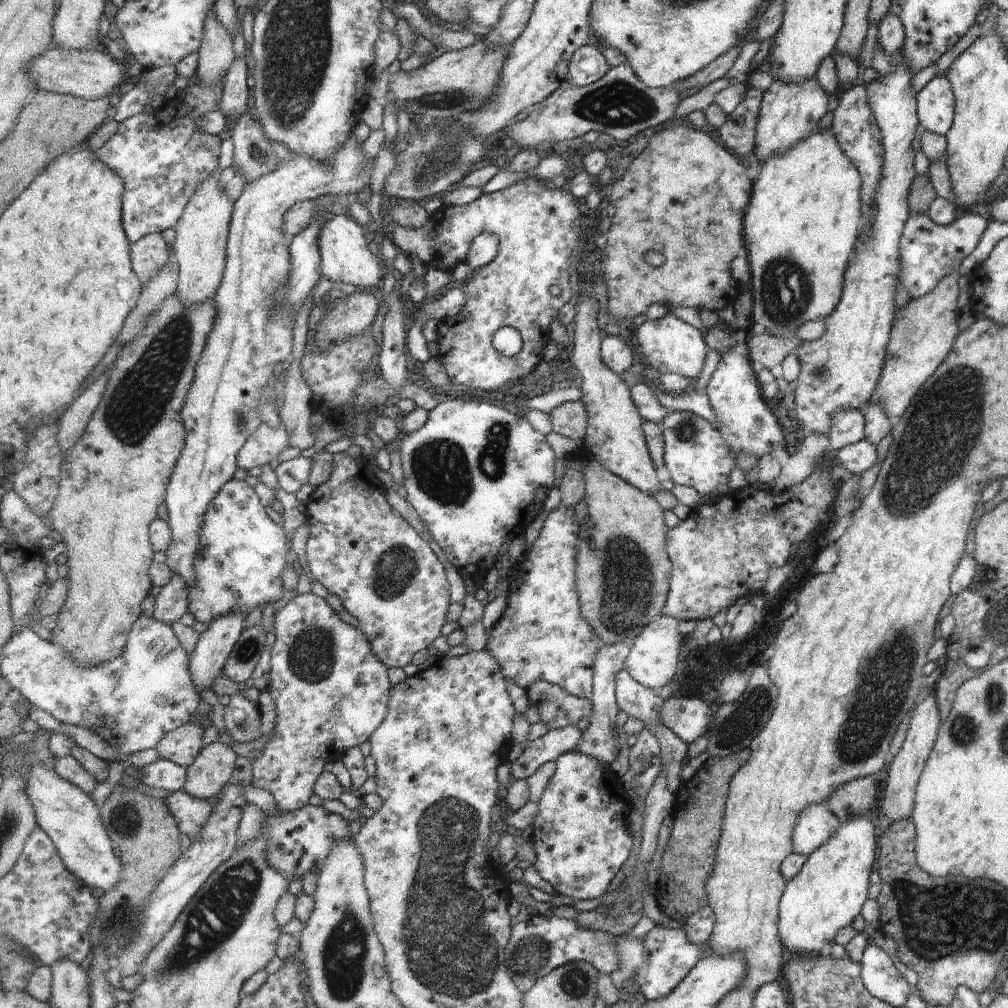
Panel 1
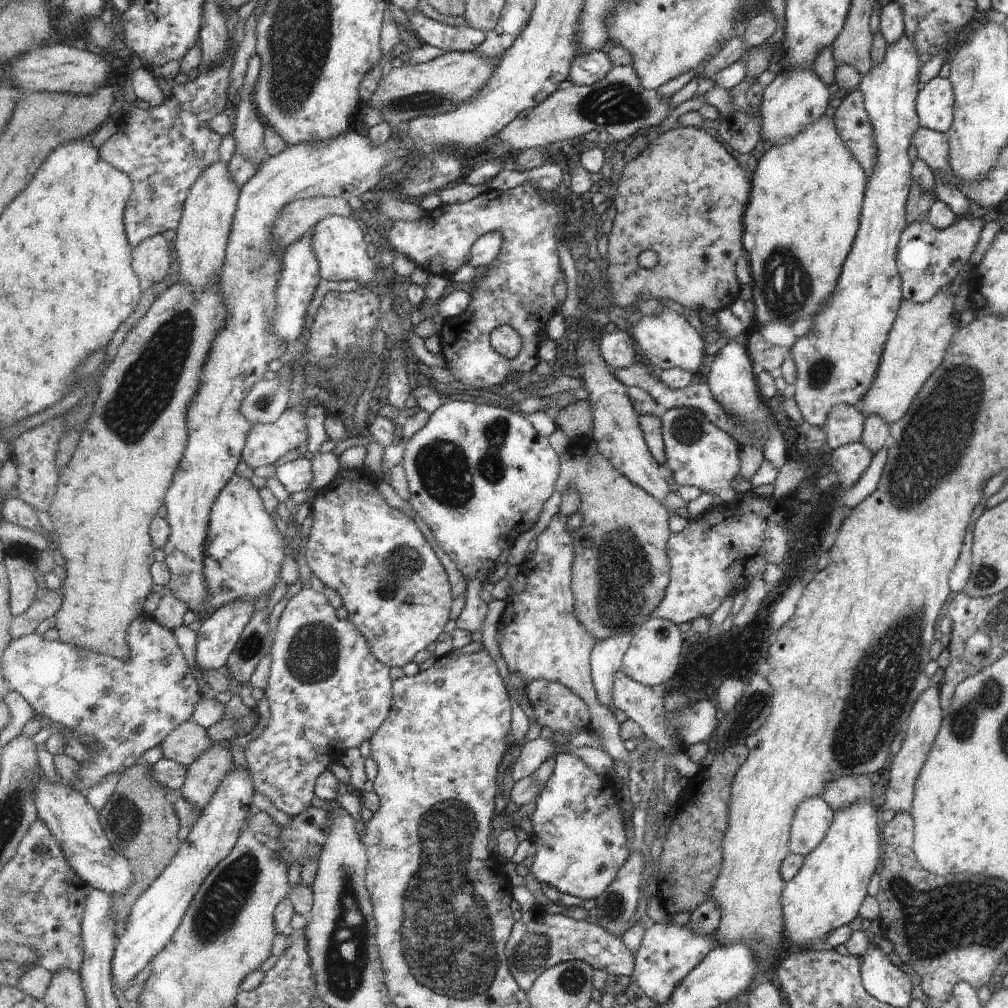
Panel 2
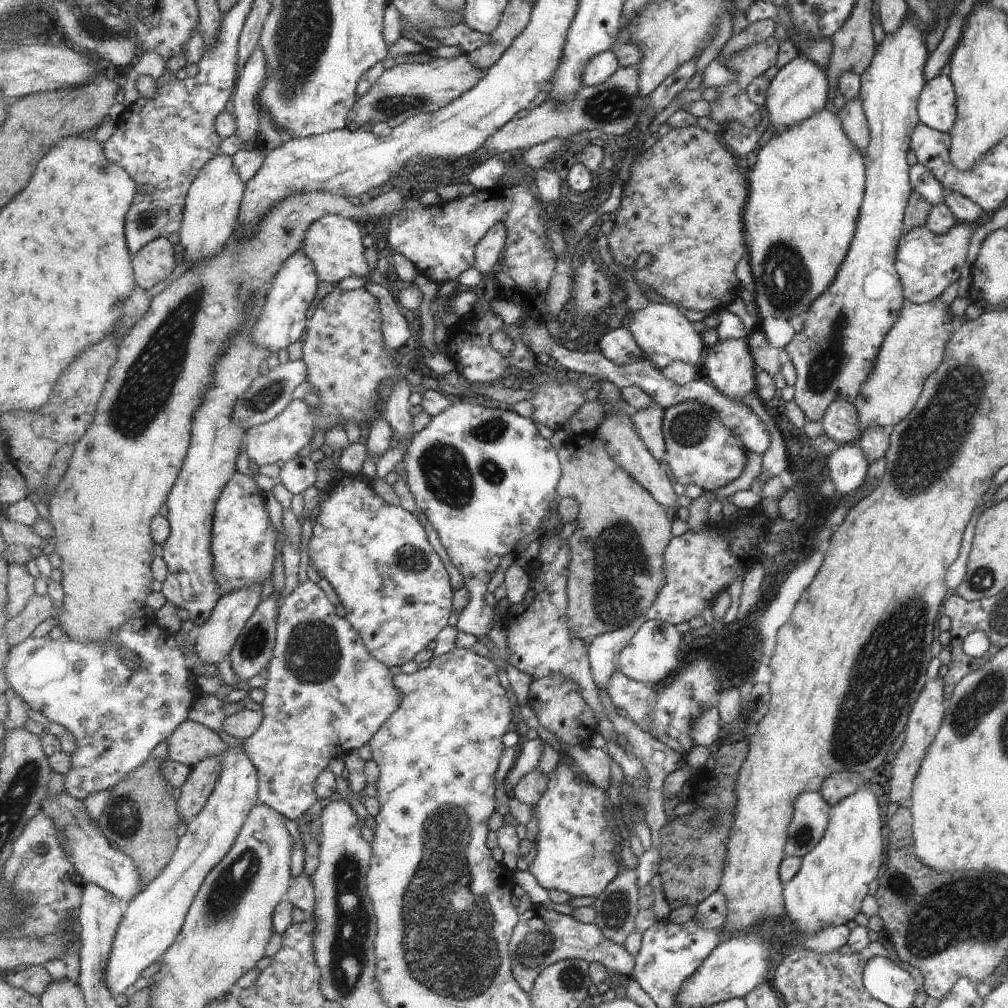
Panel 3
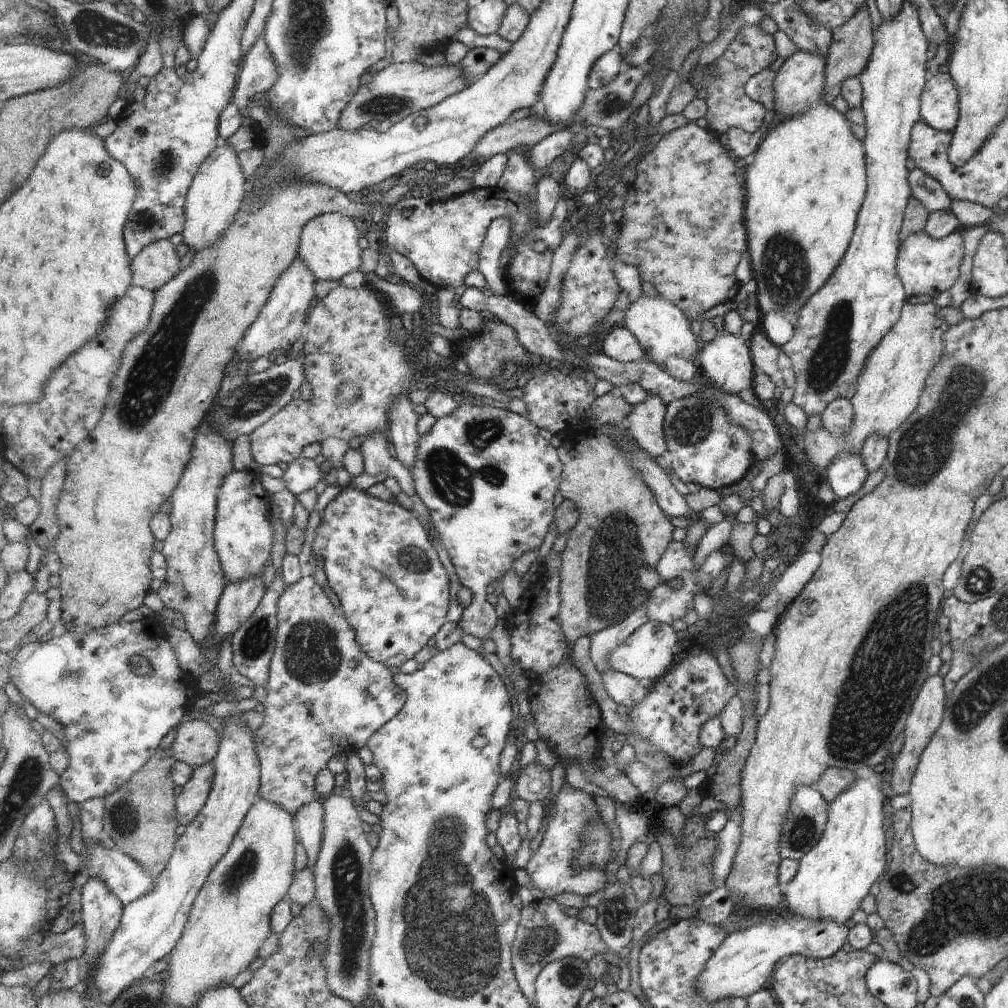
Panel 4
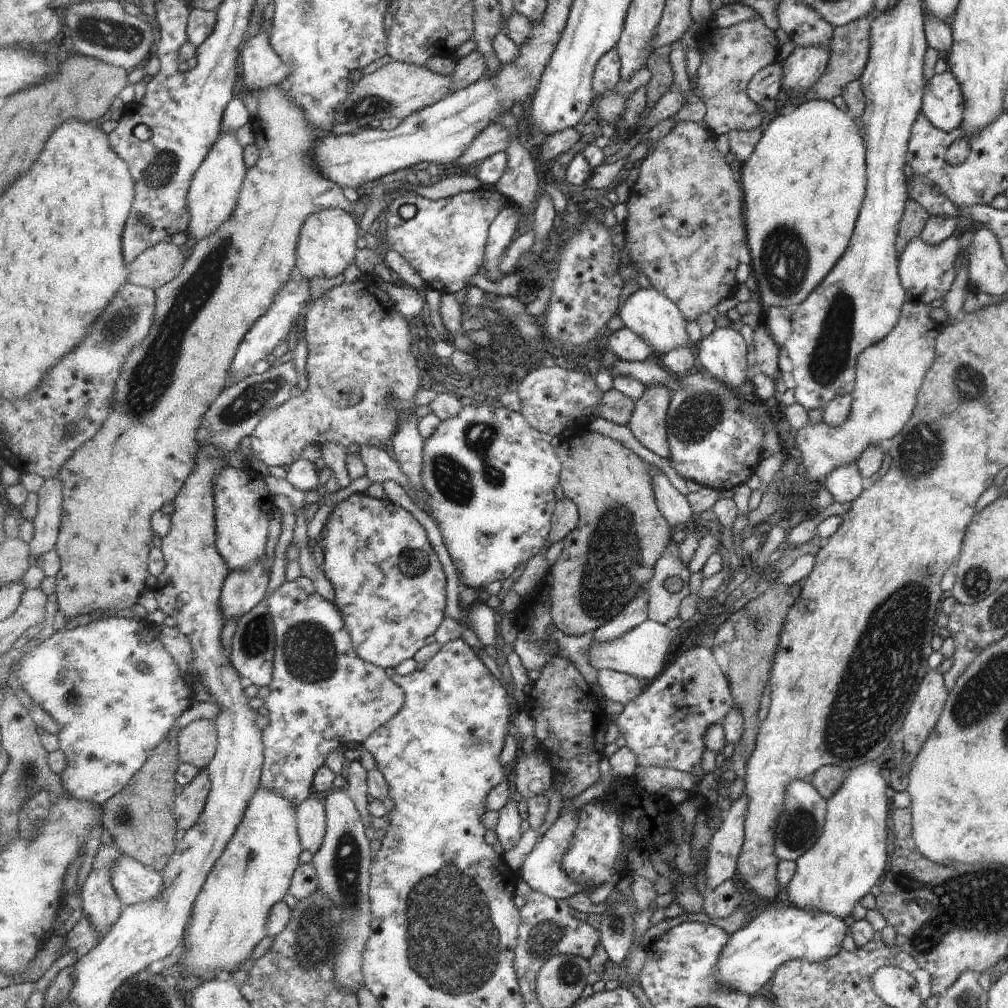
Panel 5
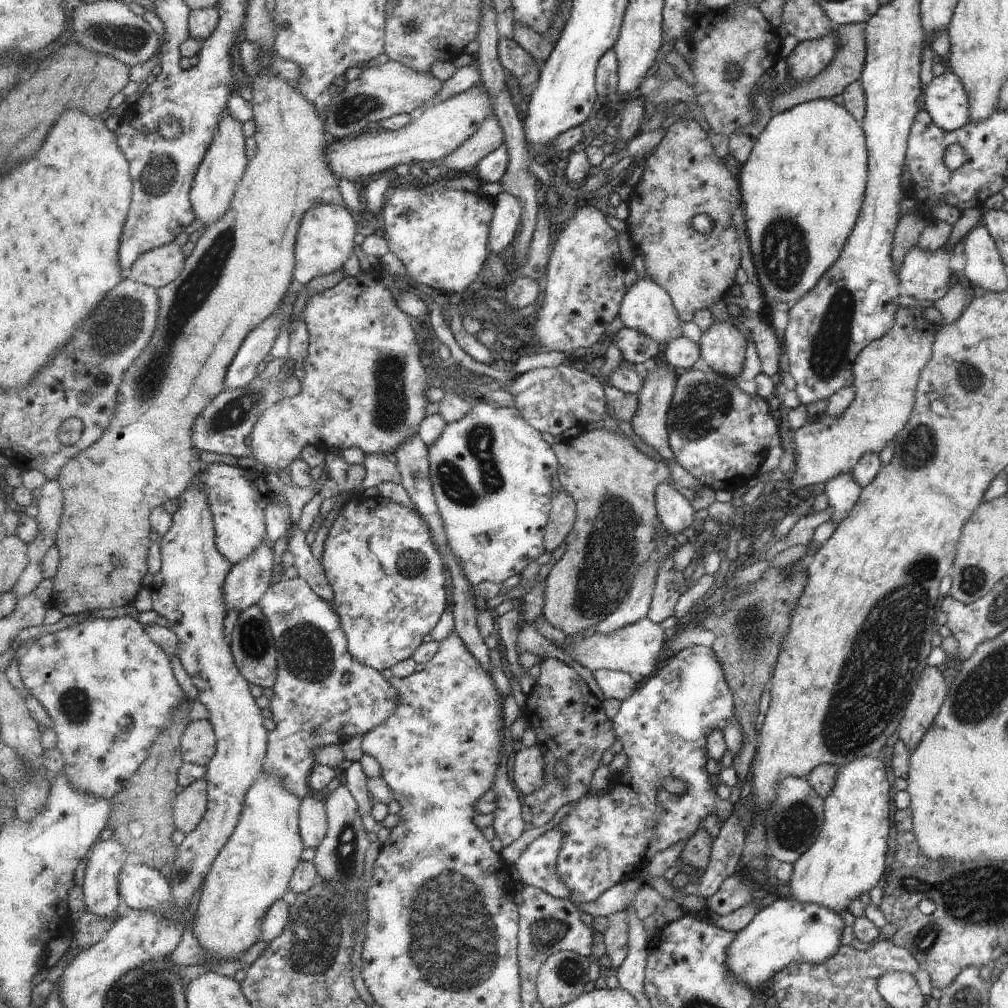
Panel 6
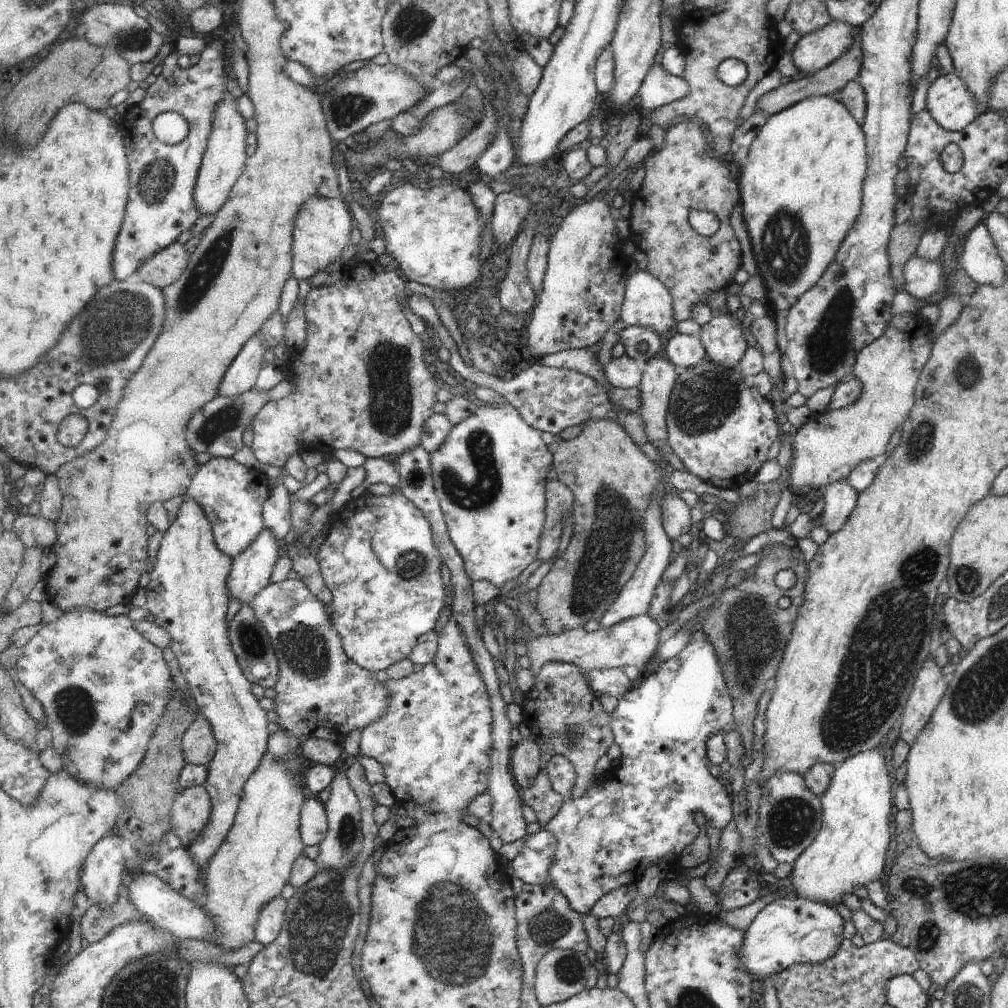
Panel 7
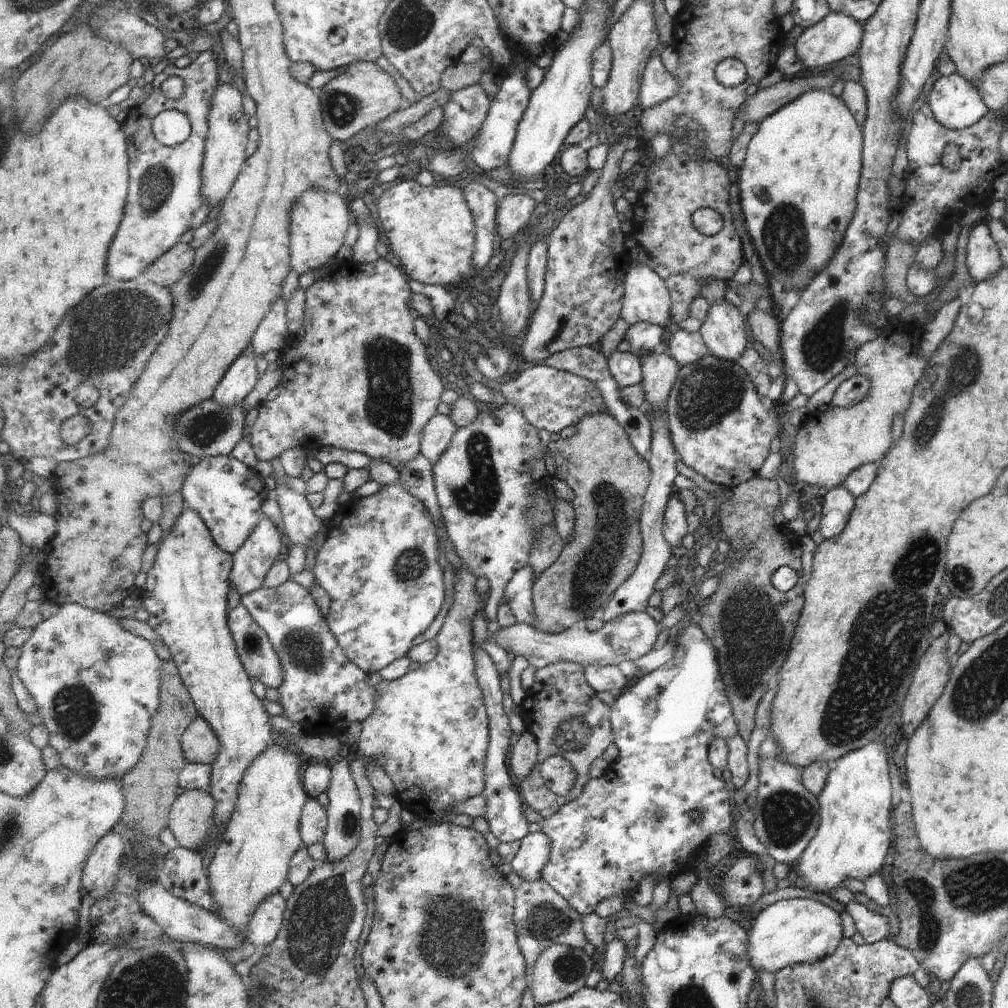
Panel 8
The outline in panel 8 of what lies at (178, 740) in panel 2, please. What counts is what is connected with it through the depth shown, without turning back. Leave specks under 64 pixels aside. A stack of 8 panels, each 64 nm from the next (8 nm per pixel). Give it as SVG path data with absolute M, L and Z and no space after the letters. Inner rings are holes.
M198 717L184 733L182 748L188 762L213 765L221 752L222 741L210 722Z

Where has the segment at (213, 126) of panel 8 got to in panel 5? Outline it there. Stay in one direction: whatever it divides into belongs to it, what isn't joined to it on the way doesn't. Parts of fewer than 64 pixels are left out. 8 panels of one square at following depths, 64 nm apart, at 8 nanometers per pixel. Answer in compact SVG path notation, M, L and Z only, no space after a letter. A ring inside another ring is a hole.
M221 132L210 154L203 162L202 167L195 173L188 195L189 210L191 213L187 238L197 242L211 236L222 224L225 224L238 207L243 182L249 172L245 147L241 147L235 132Z

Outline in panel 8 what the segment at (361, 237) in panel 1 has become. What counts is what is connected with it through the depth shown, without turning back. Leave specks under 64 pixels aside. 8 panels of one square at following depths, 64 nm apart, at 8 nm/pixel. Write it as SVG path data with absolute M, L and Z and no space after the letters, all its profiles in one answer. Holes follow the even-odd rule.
M311 188L303 192L295 207L291 210L291 257L292 269L298 275L309 274L311 270L317 270L325 266L331 258L337 256L337 252L345 244L345 234L354 221L354 217L347 206L347 202L341 198L340 192L329 192Z

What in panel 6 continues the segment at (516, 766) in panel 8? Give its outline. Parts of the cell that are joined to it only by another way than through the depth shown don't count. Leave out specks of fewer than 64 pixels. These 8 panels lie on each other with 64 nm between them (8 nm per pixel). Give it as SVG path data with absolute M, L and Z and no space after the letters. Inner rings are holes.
M538 746L523 747L514 756L513 781L522 796L545 786L545 758Z

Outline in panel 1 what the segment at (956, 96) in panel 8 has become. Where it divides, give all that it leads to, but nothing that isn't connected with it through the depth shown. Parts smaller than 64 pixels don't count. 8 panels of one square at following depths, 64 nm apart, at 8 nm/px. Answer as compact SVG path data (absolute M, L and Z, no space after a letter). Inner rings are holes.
M942 76L933 77L914 97L919 125L930 133L945 136L954 111L954 96L949 81Z

